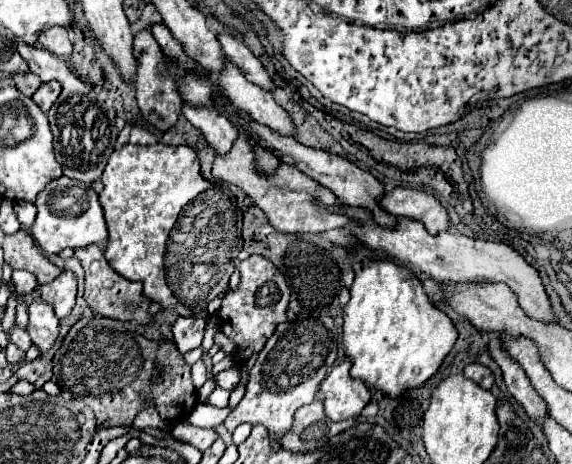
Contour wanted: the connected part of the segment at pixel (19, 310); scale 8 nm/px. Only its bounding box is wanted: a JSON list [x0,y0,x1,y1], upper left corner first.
[16,293,28,328]

